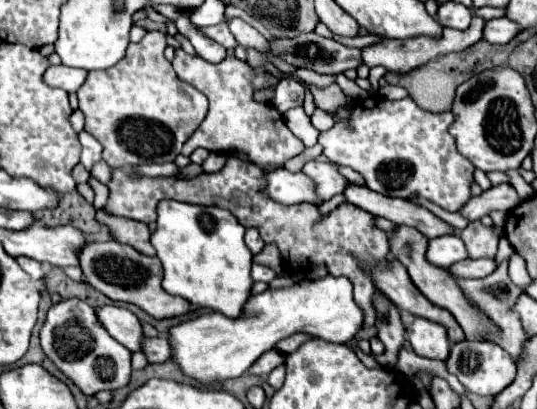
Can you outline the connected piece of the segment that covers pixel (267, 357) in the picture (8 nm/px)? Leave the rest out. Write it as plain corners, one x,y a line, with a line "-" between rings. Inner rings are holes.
272,349
272,351
266,351
250,369
248,369
248,373
252,373
252,375
258,375
258,377
266,377
274,367
278,367
278,365
282,365
284,363
284,359
286,359
286,355
284,353
280,353
280,351
276,351
276,349

